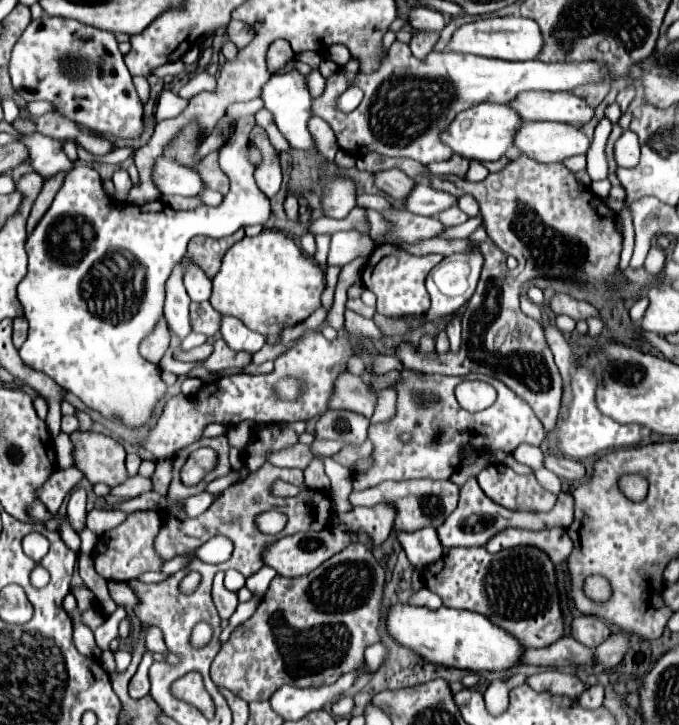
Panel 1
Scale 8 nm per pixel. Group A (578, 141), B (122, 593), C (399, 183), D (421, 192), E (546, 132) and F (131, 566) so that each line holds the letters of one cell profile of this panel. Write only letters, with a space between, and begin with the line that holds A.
A E
B
C
D
F

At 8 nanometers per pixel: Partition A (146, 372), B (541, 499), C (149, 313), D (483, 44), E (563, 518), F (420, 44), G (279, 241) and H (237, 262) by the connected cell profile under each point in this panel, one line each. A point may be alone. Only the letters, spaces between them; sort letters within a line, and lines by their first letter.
A C
B
D
E
F
G H

